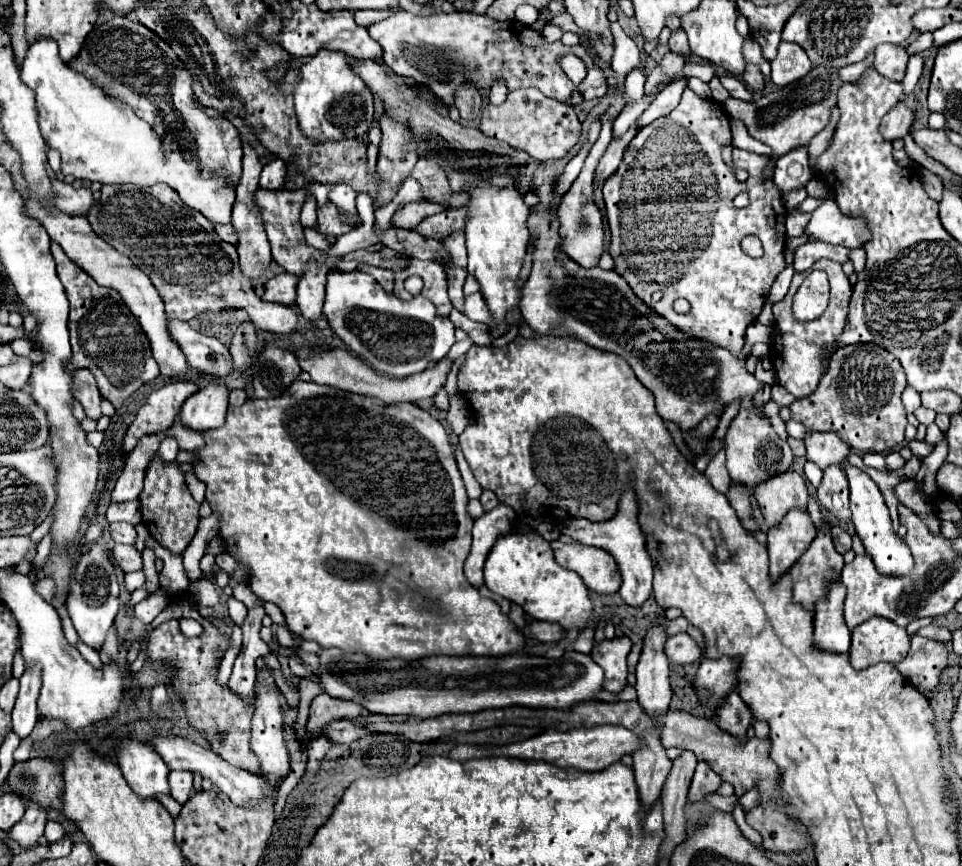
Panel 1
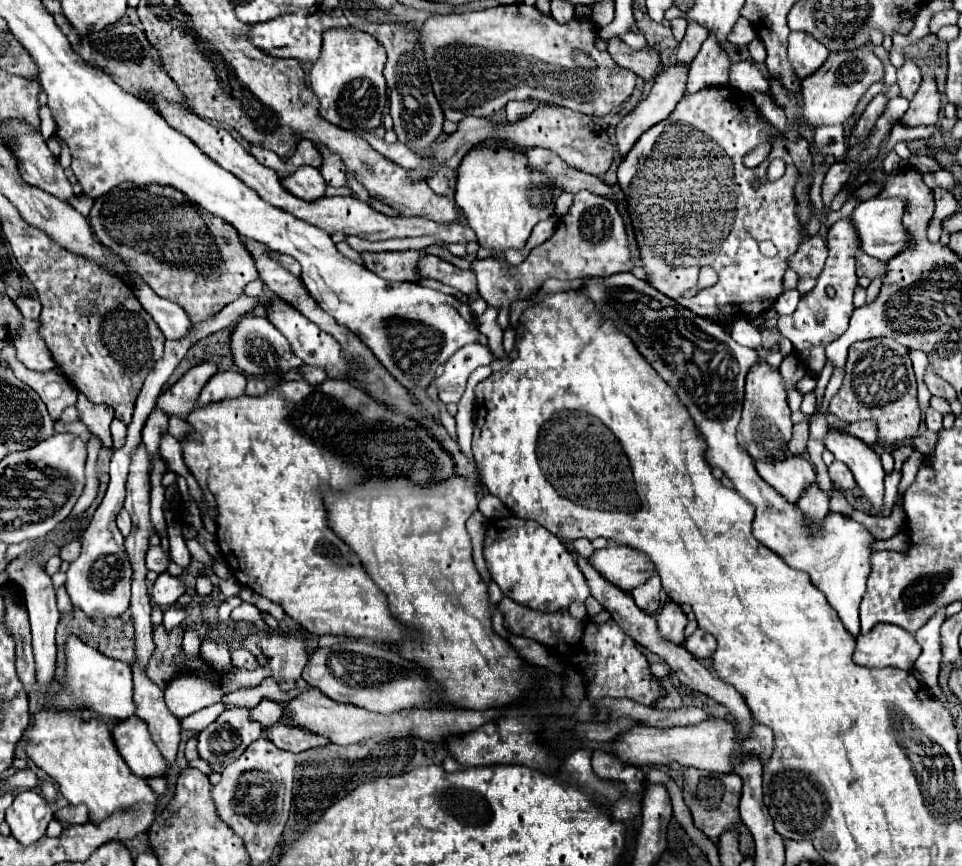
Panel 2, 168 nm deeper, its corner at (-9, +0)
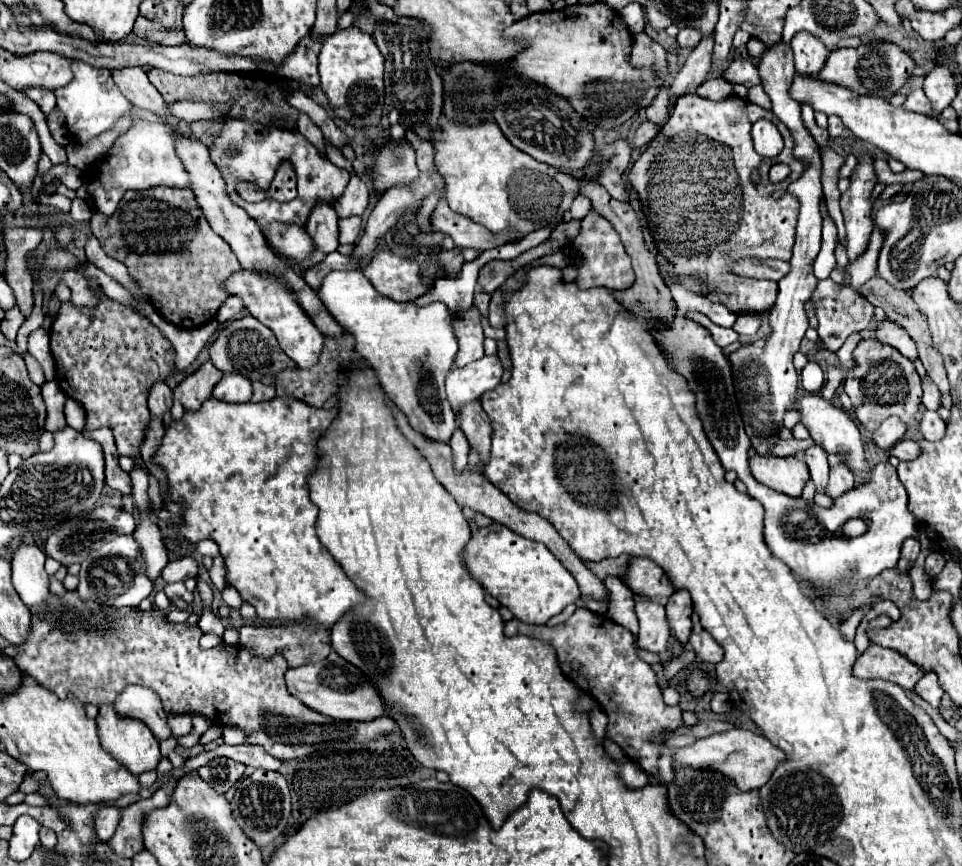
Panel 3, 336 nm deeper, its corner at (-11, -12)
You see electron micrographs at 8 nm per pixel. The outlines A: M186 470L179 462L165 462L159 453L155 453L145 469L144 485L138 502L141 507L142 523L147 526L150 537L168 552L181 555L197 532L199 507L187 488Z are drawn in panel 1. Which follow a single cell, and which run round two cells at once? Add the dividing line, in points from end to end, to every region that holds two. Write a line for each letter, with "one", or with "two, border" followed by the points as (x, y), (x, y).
A: one

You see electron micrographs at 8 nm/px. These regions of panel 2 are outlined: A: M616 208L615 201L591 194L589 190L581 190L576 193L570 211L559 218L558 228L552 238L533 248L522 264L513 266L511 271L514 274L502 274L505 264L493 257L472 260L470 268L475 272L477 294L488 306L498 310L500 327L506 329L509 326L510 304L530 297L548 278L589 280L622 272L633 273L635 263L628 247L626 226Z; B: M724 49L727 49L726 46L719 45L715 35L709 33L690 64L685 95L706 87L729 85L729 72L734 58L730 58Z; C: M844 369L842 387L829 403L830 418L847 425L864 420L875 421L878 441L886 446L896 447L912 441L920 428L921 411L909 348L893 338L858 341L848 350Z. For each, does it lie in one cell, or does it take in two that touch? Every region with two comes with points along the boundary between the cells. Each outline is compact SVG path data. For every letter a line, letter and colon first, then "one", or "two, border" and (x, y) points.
A: one
B: one
C: one

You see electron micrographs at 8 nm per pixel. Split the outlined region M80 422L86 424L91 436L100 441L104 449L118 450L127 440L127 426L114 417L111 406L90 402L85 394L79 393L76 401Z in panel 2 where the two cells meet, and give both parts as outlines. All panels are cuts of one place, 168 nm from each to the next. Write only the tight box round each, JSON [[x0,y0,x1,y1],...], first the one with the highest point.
[[75,393,115,449],[111,419,127,450]]

